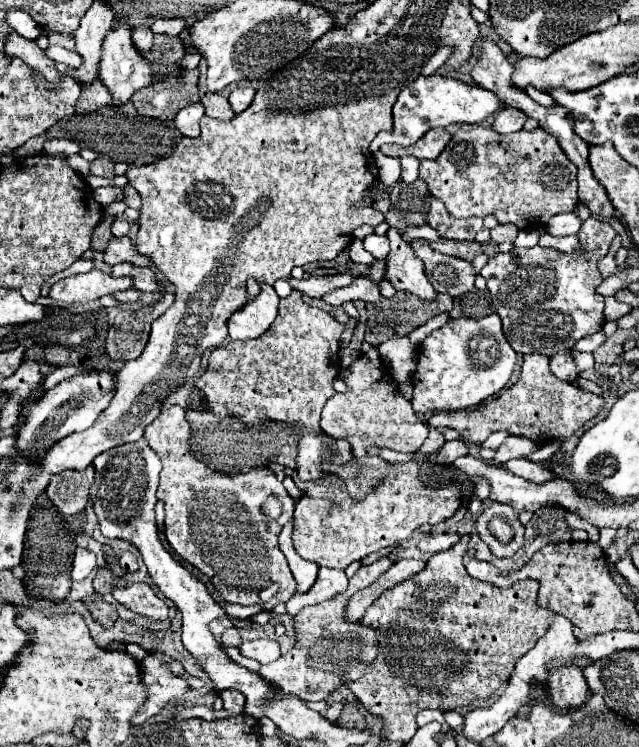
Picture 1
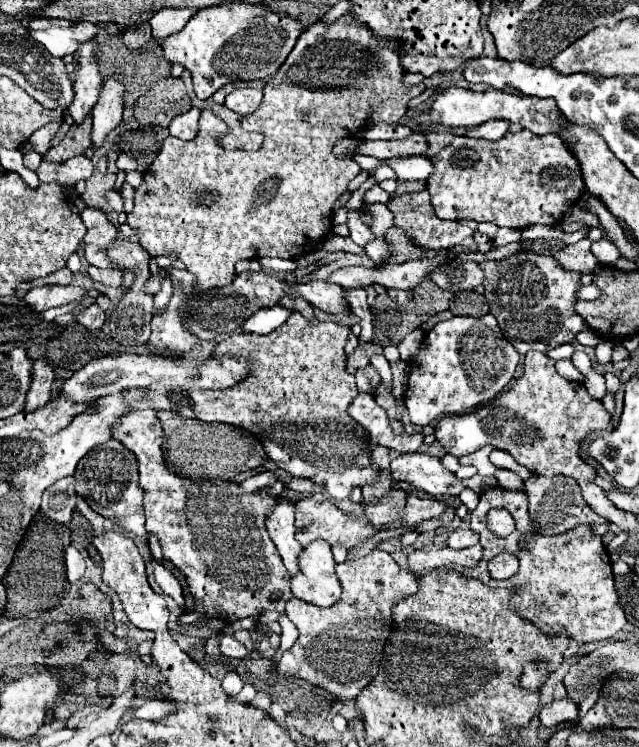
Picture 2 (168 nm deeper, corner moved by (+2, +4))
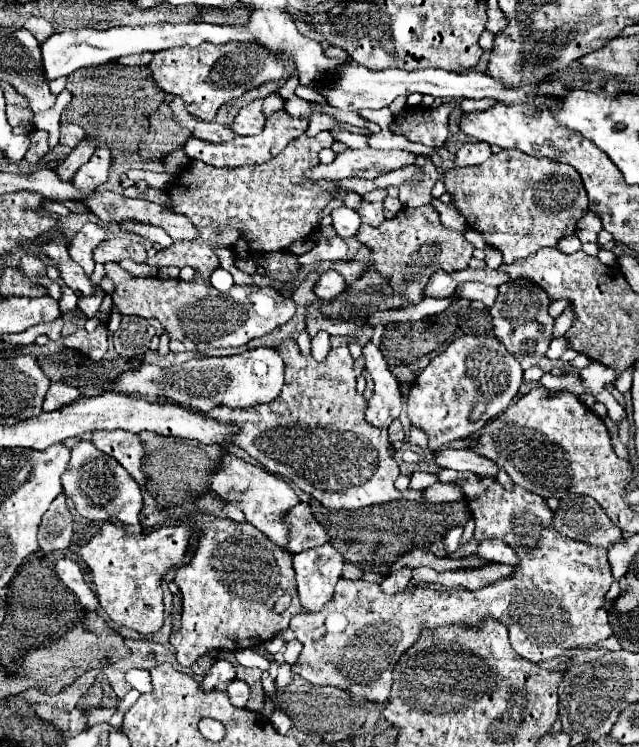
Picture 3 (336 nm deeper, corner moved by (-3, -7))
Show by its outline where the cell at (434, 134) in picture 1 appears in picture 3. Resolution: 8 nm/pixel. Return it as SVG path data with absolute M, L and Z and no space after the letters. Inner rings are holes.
M345 149L335 157L331 165L317 165L305 173L307 179L321 181L339 181L347 177L363 177L375 179L381 173L389 173L393 169L415 165L417 155L407 151L375 151L375 149Z

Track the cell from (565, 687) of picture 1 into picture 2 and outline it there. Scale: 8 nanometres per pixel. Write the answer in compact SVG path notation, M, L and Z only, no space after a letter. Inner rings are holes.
M566 698L550 702L540 708L540 724L546 728L558 728L562 724L576 724L576 722L578 722L576 706Z

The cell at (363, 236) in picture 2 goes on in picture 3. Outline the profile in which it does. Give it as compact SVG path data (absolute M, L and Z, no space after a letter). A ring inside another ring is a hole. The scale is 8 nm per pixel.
M339 207L331 211L333 217L333 227L343 239L351 239L357 233L357 227L361 227L361 217L355 209L349 207Z

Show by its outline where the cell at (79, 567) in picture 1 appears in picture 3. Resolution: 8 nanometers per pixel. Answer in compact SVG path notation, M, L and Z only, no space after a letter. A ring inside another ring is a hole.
M65 557L65 559L59 559L59 561L55 563L55 569L57 569L59 579L67 585L67 589L71 589L71 591L75 593L77 601L79 601L87 611L91 611L91 609L97 607L97 597L95 597L95 593L89 589L87 581L85 581L83 569L81 569L73 559L67 559L67 557Z

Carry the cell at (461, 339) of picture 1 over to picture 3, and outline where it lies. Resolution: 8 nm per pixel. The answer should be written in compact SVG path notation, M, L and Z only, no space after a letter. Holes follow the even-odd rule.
M461 335L417 375L407 397L407 415L413 427L425 431L429 451L439 451L447 443L467 439L483 429L487 421L503 413L519 393L521 383L521 365L497 337Z

